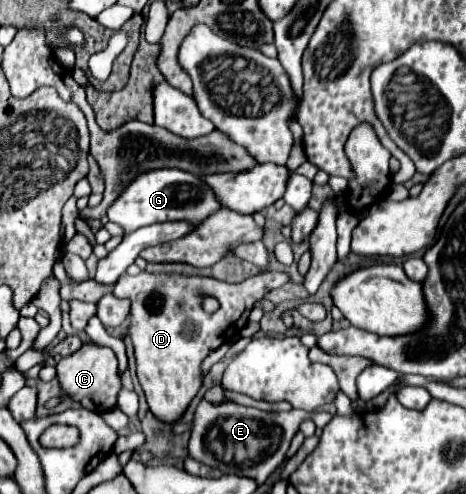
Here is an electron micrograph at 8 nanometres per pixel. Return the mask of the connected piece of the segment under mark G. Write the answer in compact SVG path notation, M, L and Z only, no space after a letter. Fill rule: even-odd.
M162 168L162 170L150 170L146 174L138 174L138 178L134 178L130 186L122 190L118 200L112 202L112 206L108 208L108 218L110 222L120 224L126 230L126 234L130 234L142 226L156 222L188 220L200 224L204 218L208 218L218 210L220 210L218 200L214 198L212 190L202 182L200 176L176 168Z

